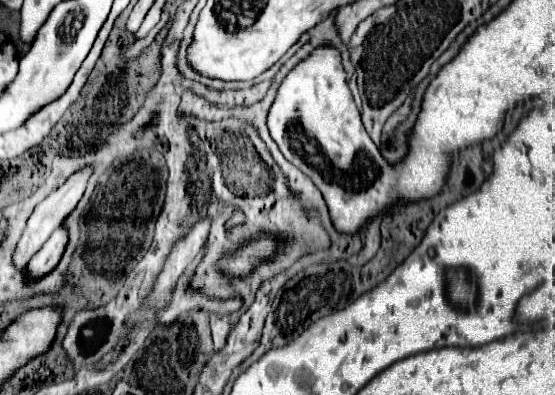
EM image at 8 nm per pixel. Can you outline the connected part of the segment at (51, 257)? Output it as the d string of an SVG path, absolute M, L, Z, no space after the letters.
M64 227L56 229L56 231L50 235L50 239L42 245L42 249L30 259L30 263L28 263L28 273L30 273L30 277L42 277L42 275L50 273L50 271L56 267L56 263L60 261L62 251L64 251L64 247L66 247L66 241L68 241L66 229L64 229Z

